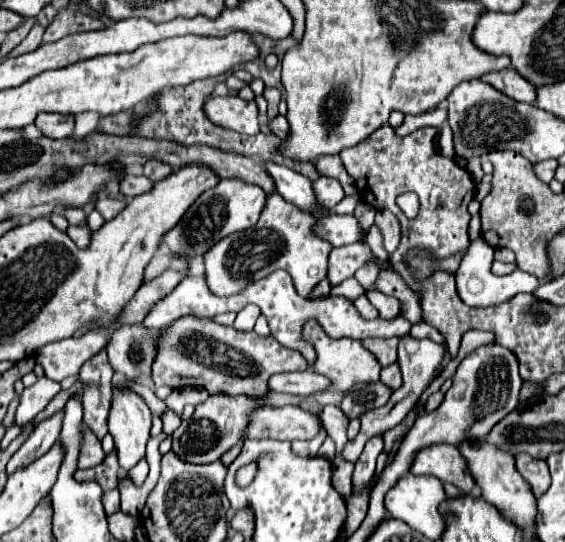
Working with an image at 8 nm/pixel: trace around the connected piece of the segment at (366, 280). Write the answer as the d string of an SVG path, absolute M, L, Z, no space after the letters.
M368 261L364 267L360 267L358 271L356 271L356 279L358 279L358 283L366 289L366 291L372 291L372 289L376 289L374 285L376 285L376 279L378 279L378 273L380 273L380 269L372 263L372 261Z

